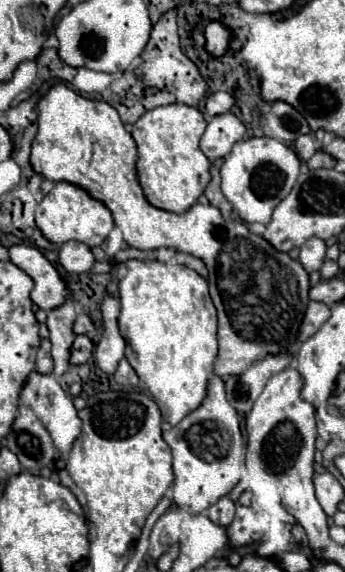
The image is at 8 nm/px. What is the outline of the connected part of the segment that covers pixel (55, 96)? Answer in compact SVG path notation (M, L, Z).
M56 83L50 91L38 101L38 133L32 141L30 165L36 173L50 181L66 181L82 187L94 199L102 201L114 217L114 225L120 227L124 239L138 249L160 249L174 247L178 251L186 251L194 257L204 259L210 269L210 295L218 309L218 357L214 361L216 375L240 375L252 361L264 355L276 353L296 353L298 351L298 327L302 323L310 281L306 269L300 261L290 259L288 253L276 251L262 235L256 235L242 221L226 221L218 207L210 203L194 203L184 213L170 213L152 207L138 185L136 179L136 143L132 135L126 131L118 111L106 101L94 101L82 97L74 89L64 83Z

